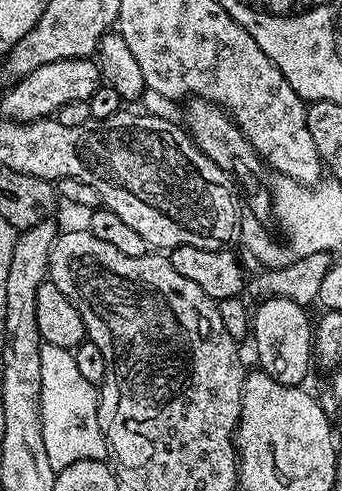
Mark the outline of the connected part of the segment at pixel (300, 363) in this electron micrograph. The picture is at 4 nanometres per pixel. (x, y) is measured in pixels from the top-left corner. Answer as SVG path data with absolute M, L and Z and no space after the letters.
M283 296L262 298L251 315L251 343L257 346L260 370L266 371L279 385L302 386L309 375L309 363L314 362L313 330L306 308L298 300Z

